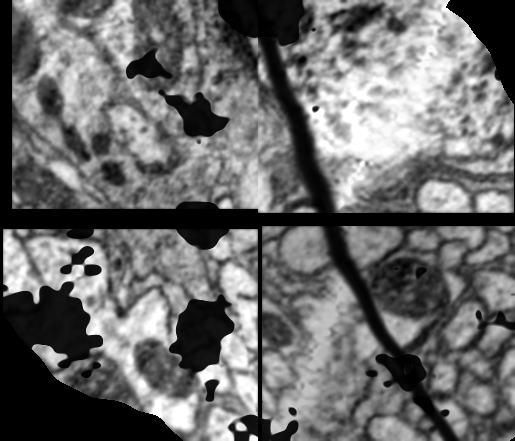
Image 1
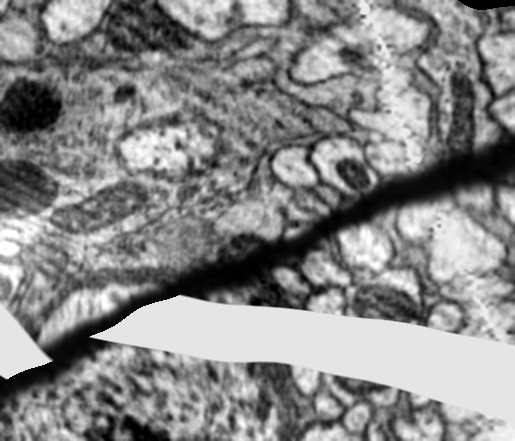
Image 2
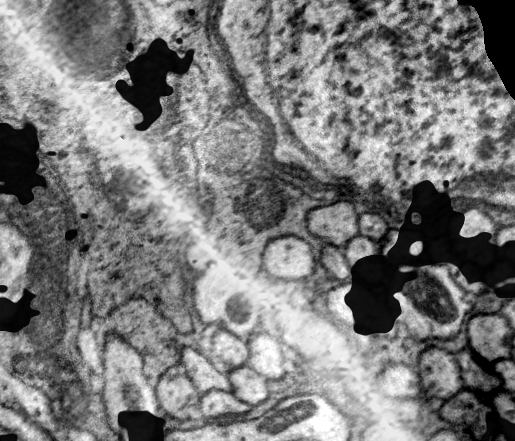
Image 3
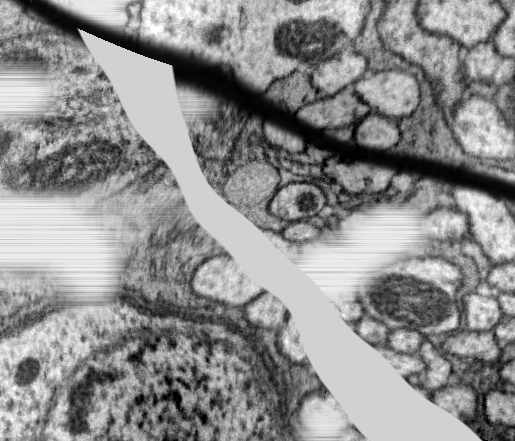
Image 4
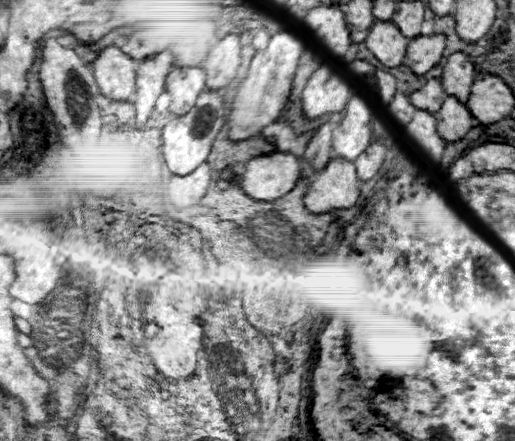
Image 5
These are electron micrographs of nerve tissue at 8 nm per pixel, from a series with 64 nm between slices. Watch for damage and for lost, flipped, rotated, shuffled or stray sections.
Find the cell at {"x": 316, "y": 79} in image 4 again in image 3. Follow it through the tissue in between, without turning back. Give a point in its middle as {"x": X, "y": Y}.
{"x": 177, "y": 393}

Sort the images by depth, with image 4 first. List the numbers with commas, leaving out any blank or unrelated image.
4, 1, 2, 5, 3

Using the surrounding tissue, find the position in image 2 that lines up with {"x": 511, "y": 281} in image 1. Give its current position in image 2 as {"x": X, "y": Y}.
{"x": 413, "y": 437}

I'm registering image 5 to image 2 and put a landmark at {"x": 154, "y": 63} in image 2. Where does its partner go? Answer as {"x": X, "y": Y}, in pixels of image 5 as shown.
{"x": 97, "y": 316}

